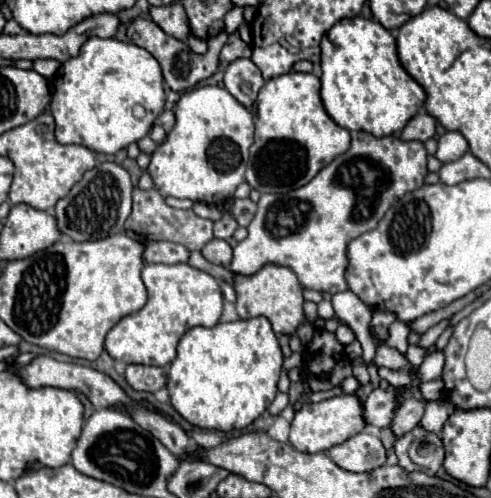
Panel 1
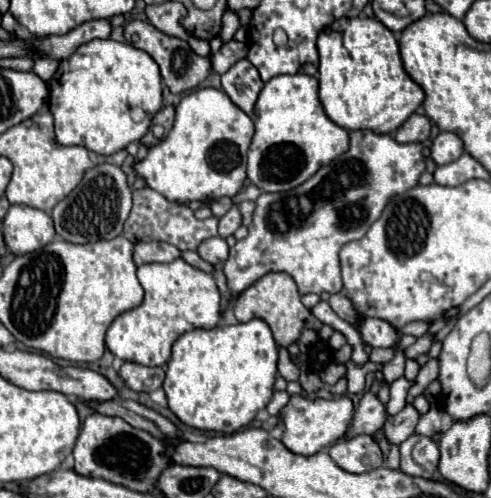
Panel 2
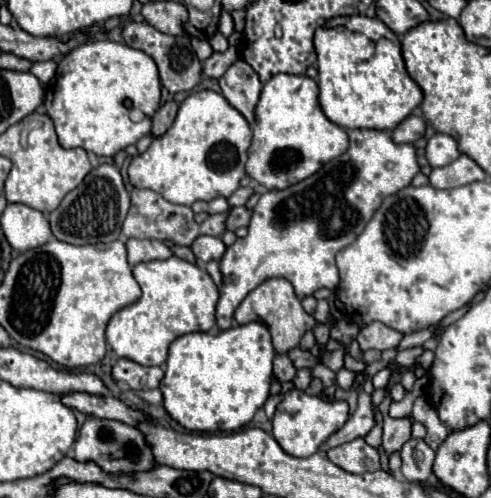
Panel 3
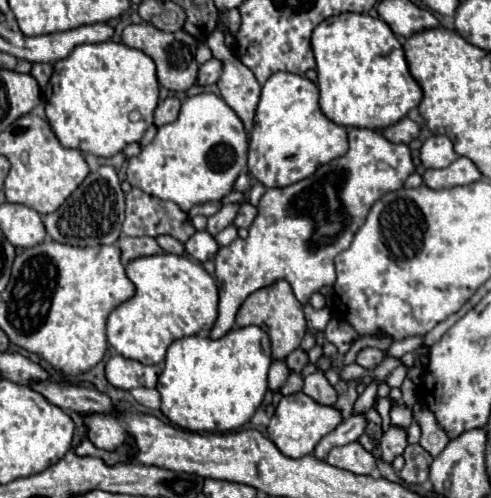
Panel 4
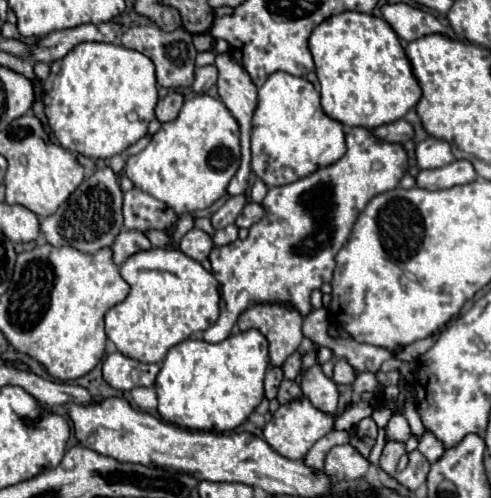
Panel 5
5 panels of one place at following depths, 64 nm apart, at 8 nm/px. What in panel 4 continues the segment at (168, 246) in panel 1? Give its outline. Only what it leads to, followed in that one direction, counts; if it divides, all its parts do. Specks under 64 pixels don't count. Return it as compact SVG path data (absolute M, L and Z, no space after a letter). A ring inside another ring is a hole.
M120 236L118 248L120 248L122 264L128 264L130 260L140 258L140 256L150 256L150 254L162 252L160 246L156 244L156 240L150 236Z

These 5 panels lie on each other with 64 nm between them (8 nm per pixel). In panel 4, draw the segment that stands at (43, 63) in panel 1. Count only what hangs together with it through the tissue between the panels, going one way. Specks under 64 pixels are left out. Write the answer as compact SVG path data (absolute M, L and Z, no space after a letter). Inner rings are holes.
M34 64L30 74L36 78L38 86L40 86L40 88L44 88L44 86L48 84L48 78L50 78L50 74L52 74L52 64Z

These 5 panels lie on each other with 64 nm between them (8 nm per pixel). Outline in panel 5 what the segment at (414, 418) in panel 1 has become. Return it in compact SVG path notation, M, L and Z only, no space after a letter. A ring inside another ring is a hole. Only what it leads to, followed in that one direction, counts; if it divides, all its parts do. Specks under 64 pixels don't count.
M386 442L378 466L380 466L388 476L394 478L394 476L396 476L396 466L398 466L398 460L400 460L402 454L404 454L404 444L400 444L400 442Z

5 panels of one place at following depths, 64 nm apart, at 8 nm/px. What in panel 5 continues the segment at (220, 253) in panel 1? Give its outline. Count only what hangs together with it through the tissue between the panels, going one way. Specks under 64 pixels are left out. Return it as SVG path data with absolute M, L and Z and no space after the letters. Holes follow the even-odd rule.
M192 228L192 230L190 230L186 236L182 236L182 240L180 240L180 250L182 250L186 256L198 260L198 262L202 262L204 258L208 258L212 246L214 246L212 238L210 238L206 232L202 232L200 228Z

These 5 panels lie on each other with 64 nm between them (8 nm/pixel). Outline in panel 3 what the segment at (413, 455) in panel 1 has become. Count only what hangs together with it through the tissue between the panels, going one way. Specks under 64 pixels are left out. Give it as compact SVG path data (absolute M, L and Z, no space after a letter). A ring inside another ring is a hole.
M410 440L400 450L402 454L402 474L408 482L426 482L432 474L434 450L424 440Z

